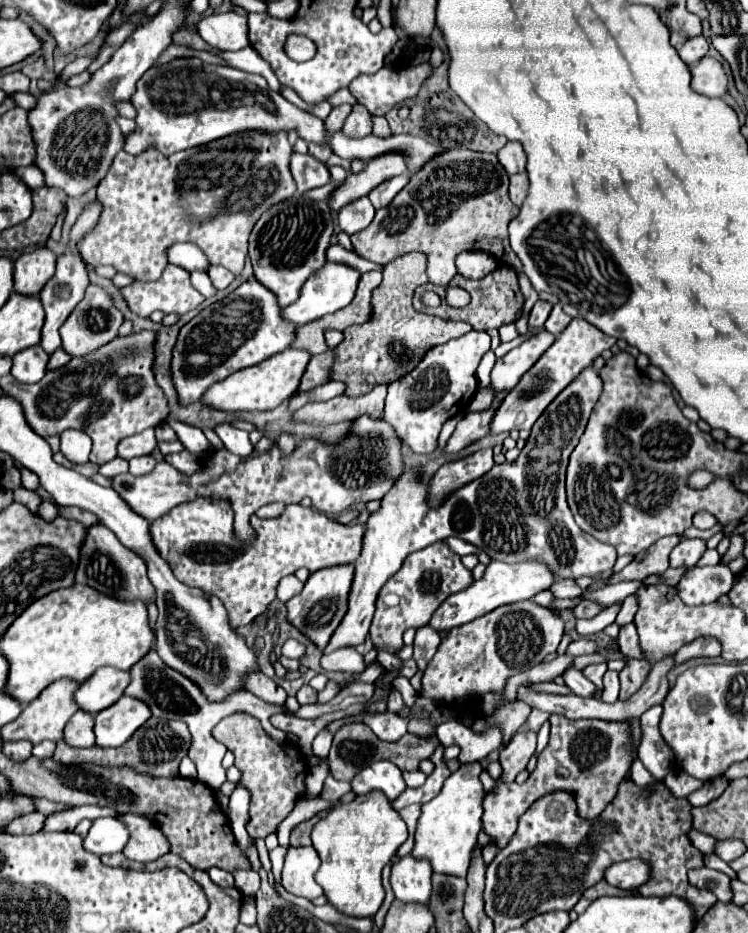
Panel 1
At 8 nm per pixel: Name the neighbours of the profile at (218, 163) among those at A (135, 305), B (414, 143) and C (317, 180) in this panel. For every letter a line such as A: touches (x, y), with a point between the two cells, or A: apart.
A: touches (152, 280)
B: touches (202, 145)
C: touches (291, 174)

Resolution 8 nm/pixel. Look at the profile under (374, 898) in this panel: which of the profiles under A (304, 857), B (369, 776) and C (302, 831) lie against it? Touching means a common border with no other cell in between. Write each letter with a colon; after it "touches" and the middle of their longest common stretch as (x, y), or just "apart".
A: touches (318, 869)
B: touches (378, 790)
C: touches (316, 823)

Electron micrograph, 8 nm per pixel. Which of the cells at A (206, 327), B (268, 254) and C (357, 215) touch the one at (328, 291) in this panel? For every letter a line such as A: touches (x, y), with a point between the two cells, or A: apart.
A: touches (285, 320)
B: touches (303, 284)
C: apart

